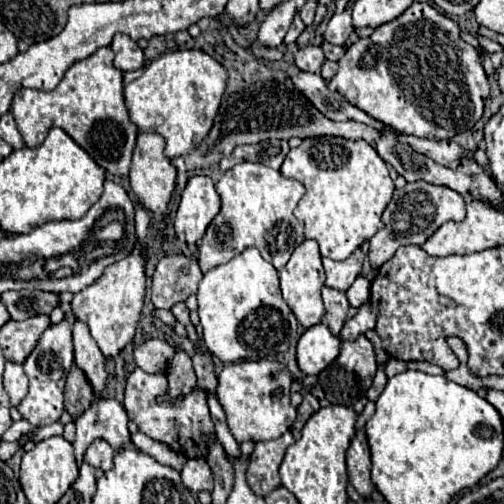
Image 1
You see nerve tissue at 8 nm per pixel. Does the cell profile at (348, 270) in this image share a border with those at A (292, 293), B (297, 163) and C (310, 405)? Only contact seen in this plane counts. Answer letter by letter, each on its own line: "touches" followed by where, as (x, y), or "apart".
A: touches (323, 269)
B: touches (342, 259)
C: apart

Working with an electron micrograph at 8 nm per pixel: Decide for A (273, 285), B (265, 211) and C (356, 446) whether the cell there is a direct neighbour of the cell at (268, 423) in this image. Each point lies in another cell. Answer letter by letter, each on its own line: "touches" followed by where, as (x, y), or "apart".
A: touches (251, 359)
B: apart
C: apart

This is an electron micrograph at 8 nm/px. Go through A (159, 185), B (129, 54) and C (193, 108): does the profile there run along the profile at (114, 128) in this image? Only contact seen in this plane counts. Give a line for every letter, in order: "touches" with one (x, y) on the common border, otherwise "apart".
A: touches (131, 154)
B: touches (113, 60)
C: touches (128, 111)

